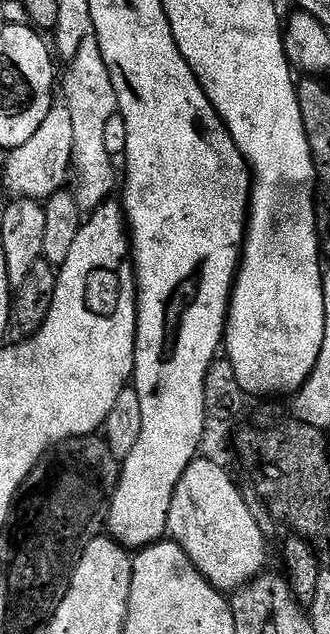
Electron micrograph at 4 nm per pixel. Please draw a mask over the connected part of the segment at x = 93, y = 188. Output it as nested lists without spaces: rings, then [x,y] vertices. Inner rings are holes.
[[[90,34],[82,41],[78,53],[67,64],[68,72],[63,72],[63,102],[70,109],[70,118],[74,128],[74,153],[72,154],[71,174],[76,179],[74,194],[81,212],[91,213],[97,207],[113,198],[112,190],[118,187],[118,167],[114,157],[104,143],[106,121],[118,114],[118,97],[114,93],[114,81],[110,81],[110,72],[102,57],[95,34]]]

